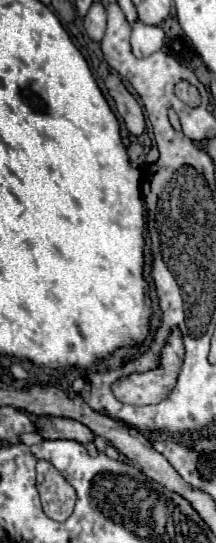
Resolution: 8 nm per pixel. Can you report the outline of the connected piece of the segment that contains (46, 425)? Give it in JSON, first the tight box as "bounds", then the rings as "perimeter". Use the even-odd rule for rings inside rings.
{"bounds":[36,416,94,444],"perimeter":[[[44,416],[44,418],[38,418],[36,426],[46,440],[74,440],[80,444],[88,444],[94,440],[94,432],[76,420]]]}

